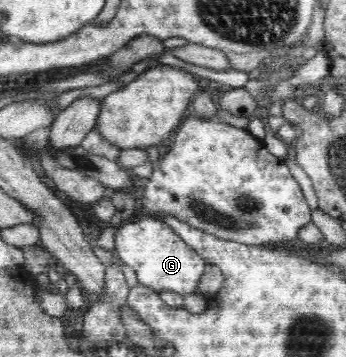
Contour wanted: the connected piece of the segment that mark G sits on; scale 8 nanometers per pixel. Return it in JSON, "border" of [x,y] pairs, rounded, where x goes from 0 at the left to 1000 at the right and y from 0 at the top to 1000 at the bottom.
{"border":[[[410,613],[347,633],[329,655],[329,675],[332,709],[387,756],[399,793],[425,810],[457,824],[494,815],[526,832],[564,821],[572,784],[590,765],[592,725],[549,697],[474,616]]]}

